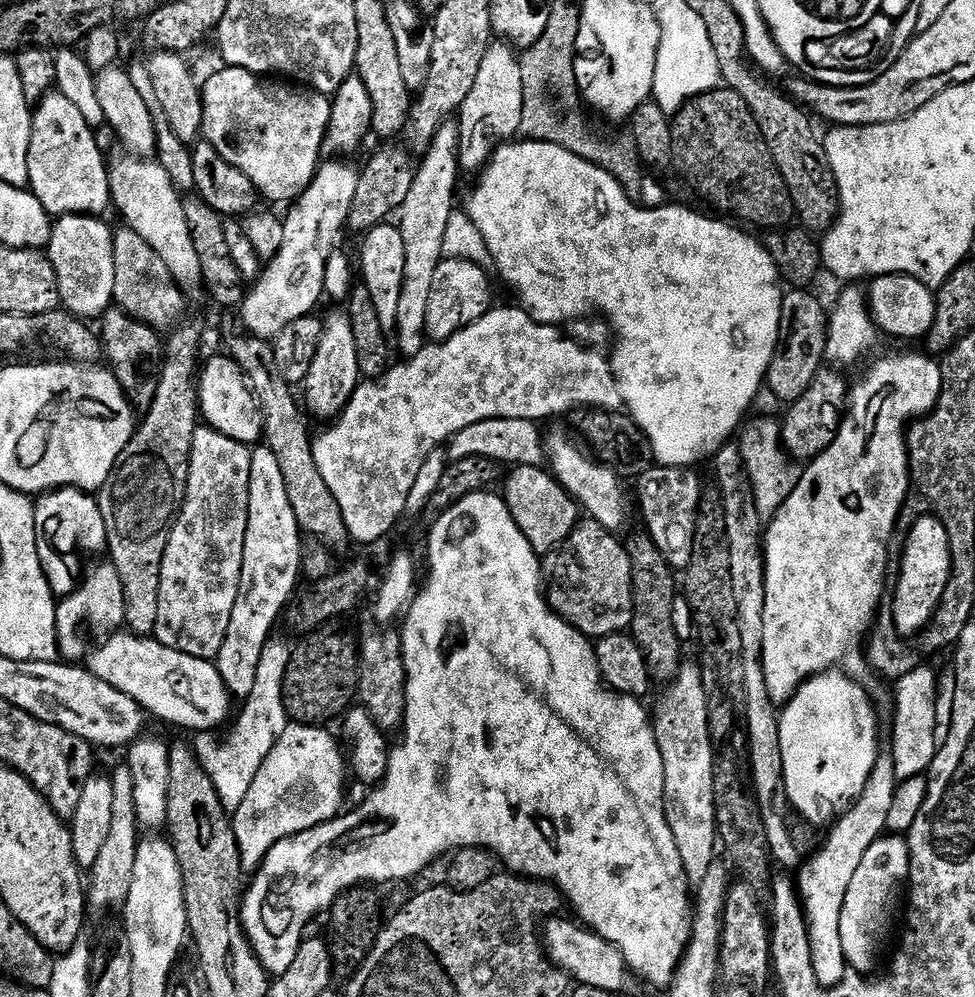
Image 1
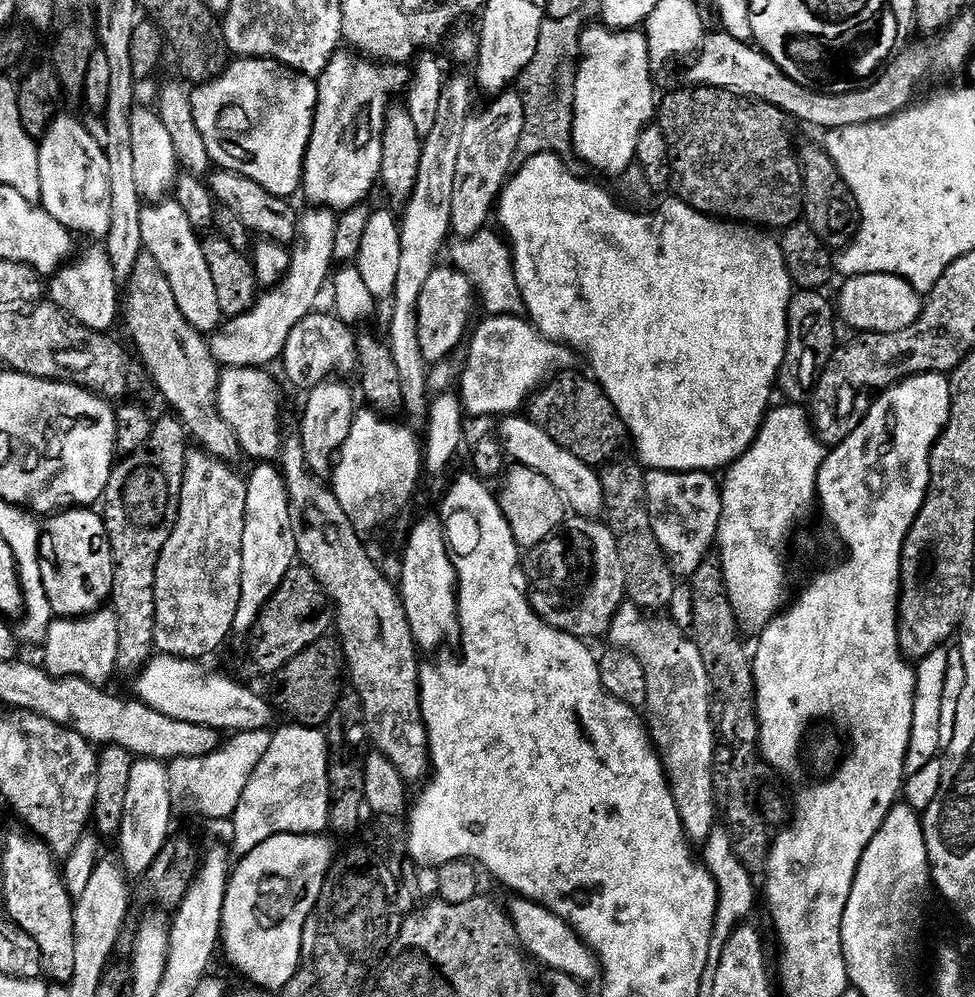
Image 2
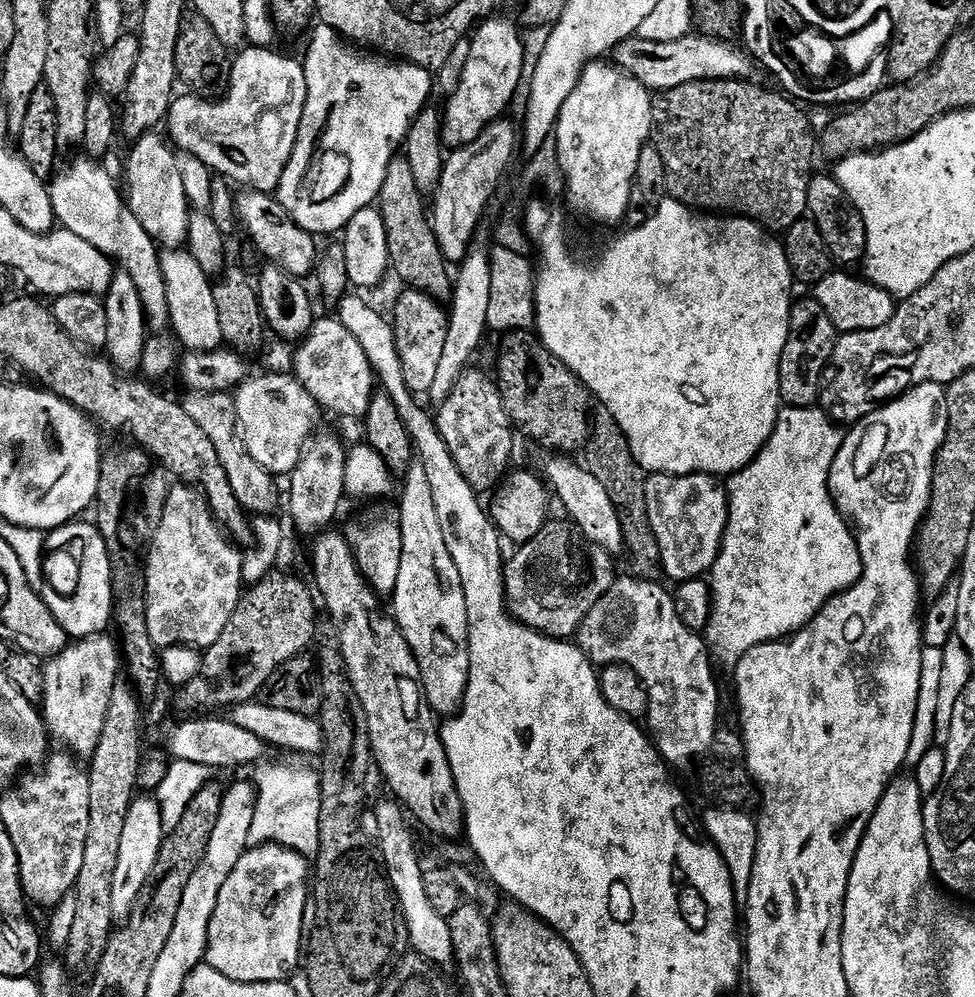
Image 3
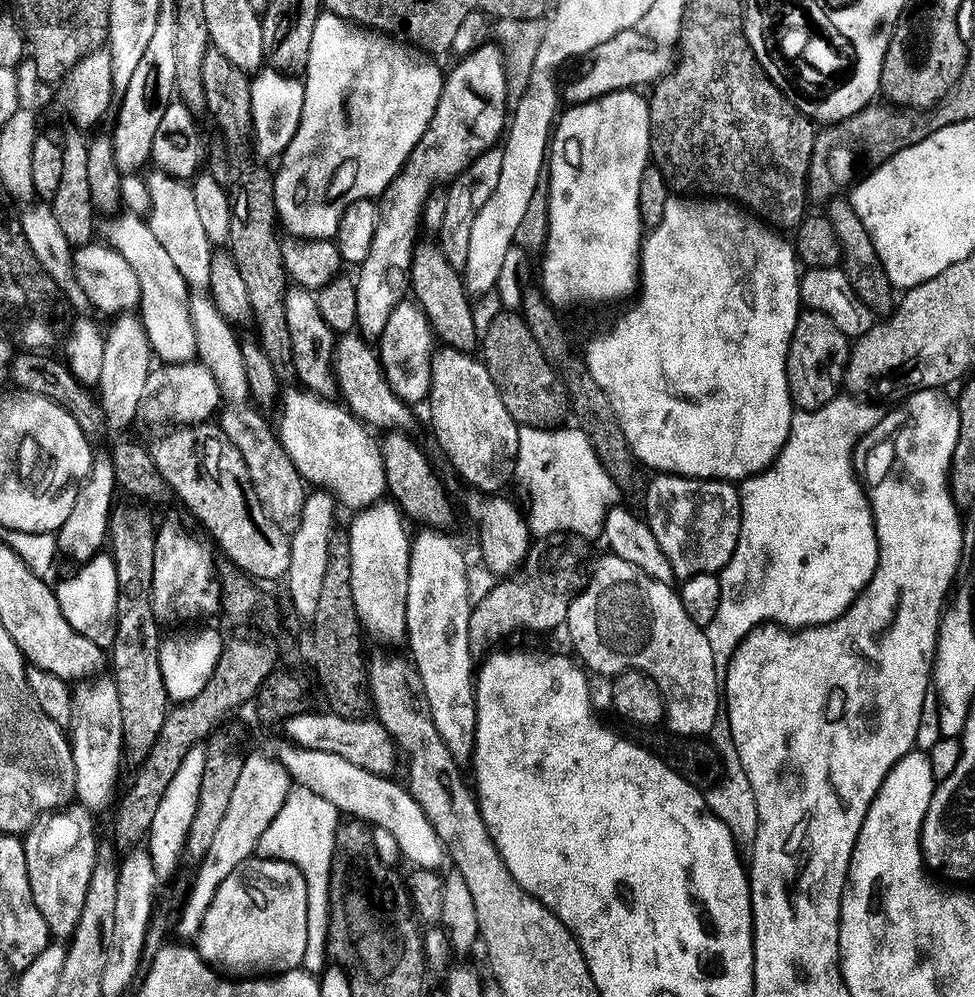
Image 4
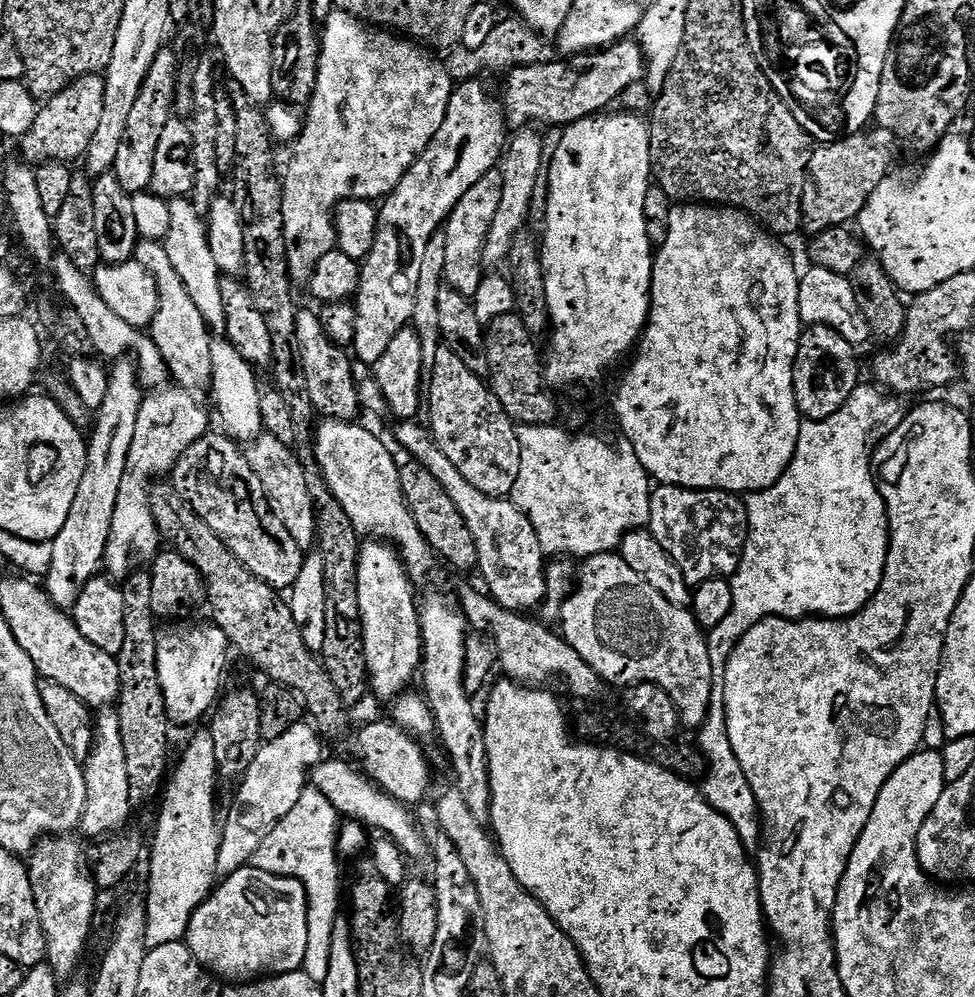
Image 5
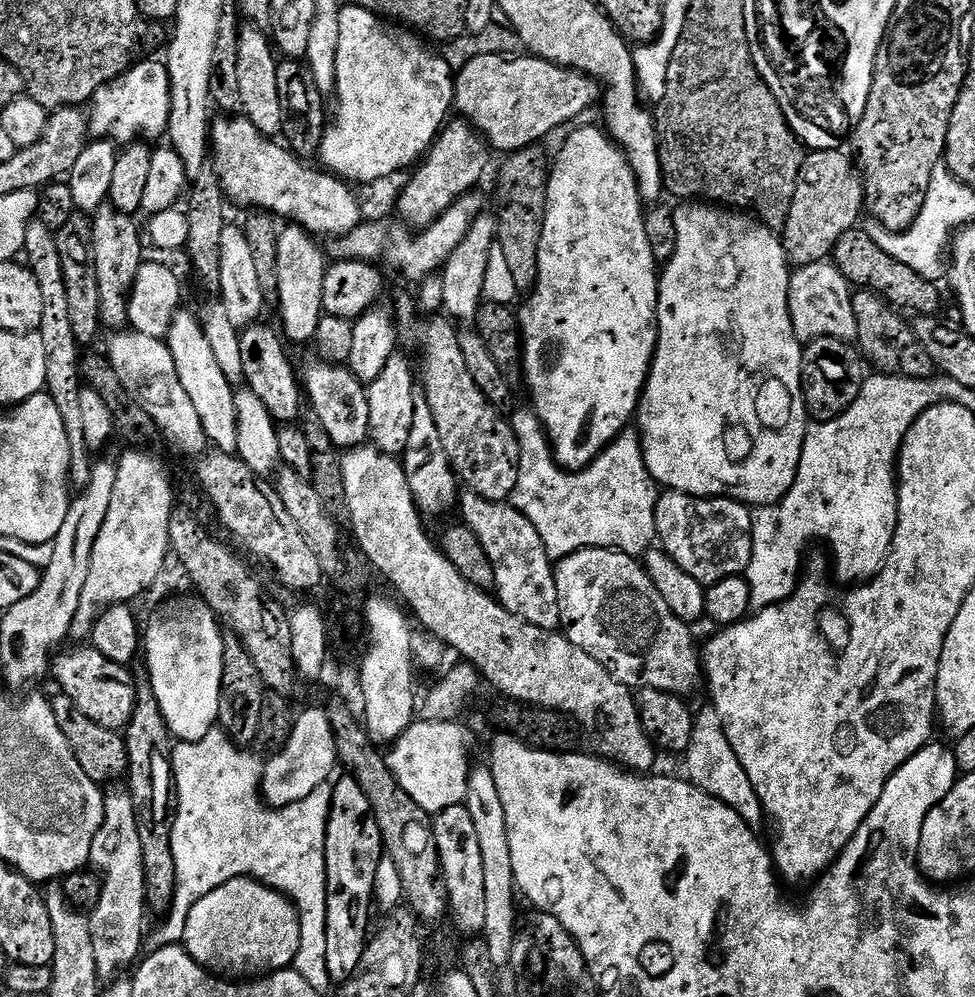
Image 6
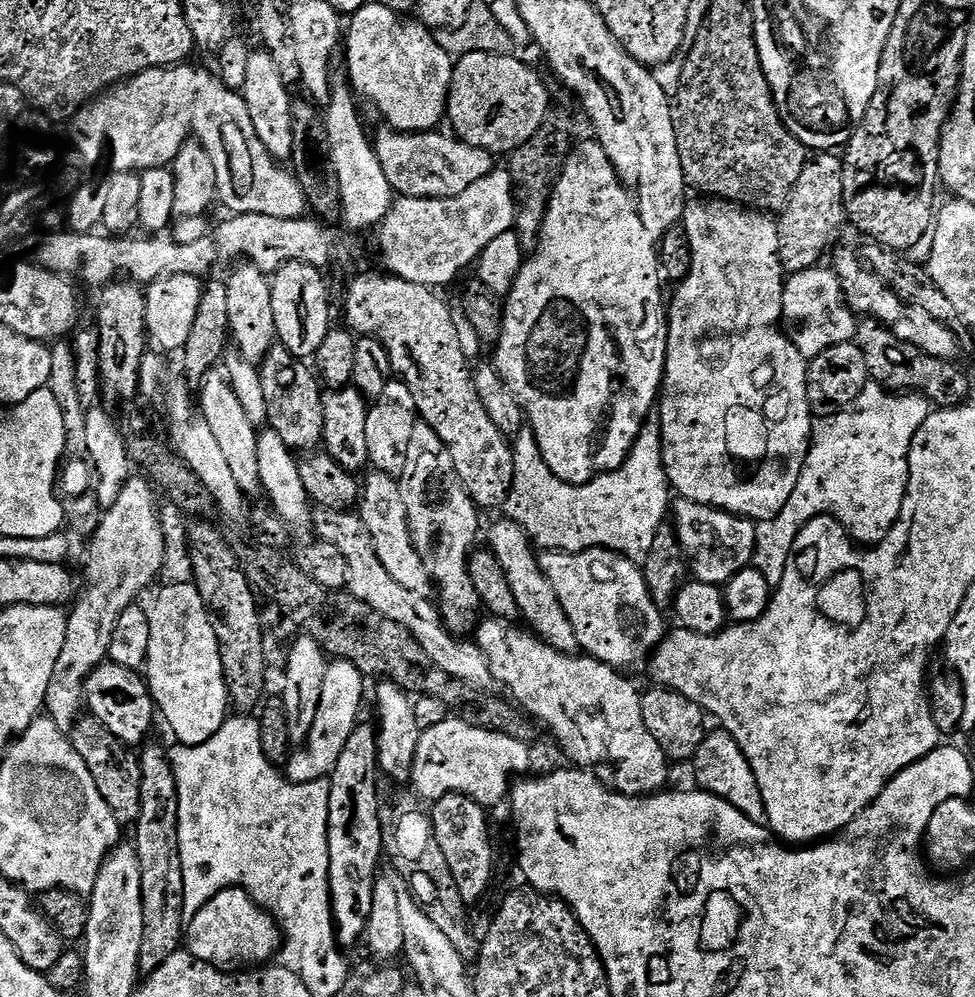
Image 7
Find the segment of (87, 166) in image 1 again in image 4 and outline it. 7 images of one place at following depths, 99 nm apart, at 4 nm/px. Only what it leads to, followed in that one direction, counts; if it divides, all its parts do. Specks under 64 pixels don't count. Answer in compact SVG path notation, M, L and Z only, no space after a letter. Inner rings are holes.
M113 215L113 220L103 221L102 236L107 247L112 248L126 262L130 262L140 287L138 315L146 326L155 359L164 364L190 364L197 359L194 322L190 314L192 296L186 278L178 274L178 266L166 254L162 242L154 238L154 230L148 227L147 219L136 216Z

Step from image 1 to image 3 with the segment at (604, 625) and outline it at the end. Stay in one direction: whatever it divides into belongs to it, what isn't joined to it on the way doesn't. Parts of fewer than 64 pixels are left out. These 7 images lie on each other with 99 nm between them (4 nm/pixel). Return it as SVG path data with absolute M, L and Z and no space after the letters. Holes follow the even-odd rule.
M549 522L530 542L519 545L516 553L511 553L504 569L504 589L508 601L508 611L521 620L527 628L540 632L544 636L553 636L555 640L568 640L575 637L590 614L618 579L618 571L612 565L613 553L602 546L590 542L579 528L571 523L556 524Z

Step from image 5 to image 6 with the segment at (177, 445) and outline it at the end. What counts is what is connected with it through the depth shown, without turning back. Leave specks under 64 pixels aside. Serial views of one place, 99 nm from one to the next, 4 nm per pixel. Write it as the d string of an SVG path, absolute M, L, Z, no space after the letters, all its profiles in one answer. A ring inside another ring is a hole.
M128 450L116 464L114 495L106 522L98 530L94 554L90 554L90 574L82 586L78 614L74 614L71 639L84 642L91 637L96 619L115 604L128 604L140 596L160 576L164 563L170 560L170 518L172 505L172 480L164 464L148 450Z

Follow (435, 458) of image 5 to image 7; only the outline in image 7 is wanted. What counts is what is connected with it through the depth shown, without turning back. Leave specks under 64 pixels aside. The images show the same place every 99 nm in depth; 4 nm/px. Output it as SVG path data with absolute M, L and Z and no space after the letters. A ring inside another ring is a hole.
M501 518L488 532L487 547L502 564L502 570L506 570L506 579L510 582L510 591L514 593L514 602L518 602L520 616L525 620L523 623L554 650L565 652L567 656L577 655L581 647L574 634L574 626L570 626L570 618L566 618L566 610L562 610L558 594L554 594L554 588L540 569L537 549L524 528L513 520Z

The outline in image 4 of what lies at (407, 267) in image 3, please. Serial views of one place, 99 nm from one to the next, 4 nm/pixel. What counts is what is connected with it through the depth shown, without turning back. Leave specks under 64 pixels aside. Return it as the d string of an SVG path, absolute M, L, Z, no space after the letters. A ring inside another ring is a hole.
M417 243L412 258L411 295L426 314L436 339L445 348L469 354L477 351L482 340L481 329L476 329L476 316L472 313L473 297L468 295L461 269L450 266L439 243Z

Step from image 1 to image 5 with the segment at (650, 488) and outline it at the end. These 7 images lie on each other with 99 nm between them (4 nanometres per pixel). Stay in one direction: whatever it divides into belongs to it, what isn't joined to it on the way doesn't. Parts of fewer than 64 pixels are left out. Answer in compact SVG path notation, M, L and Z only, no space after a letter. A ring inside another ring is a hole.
M660 484L651 491L647 527L662 550L666 550L670 558L674 558L688 584L695 586L707 580L730 578L736 573L748 537L748 506L737 493L721 492L718 488L679 488L673 484Z

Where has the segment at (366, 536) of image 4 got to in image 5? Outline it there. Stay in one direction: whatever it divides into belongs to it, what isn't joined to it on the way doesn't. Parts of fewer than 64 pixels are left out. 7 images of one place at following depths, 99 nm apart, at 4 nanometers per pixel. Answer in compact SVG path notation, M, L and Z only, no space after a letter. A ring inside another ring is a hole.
M368 542L361 547L360 557L358 558L358 606L360 607L360 621L364 631L364 662L368 667L368 678L370 681L371 695L376 695L378 699L391 702L409 687L412 679L417 679L418 673L422 668L422 657L424 654L424 643L420 640L420 609L418 607L418 596L412 593L414 582L404 568L404 561L400 559L400 553L393 545L387 542Z

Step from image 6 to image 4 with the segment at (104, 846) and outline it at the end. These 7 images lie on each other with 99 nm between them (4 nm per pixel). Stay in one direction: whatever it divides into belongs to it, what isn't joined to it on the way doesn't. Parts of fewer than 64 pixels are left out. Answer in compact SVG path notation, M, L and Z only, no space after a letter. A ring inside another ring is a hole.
M100 674L75 685L72 693L72 722L70 743L74 770L76 771L75 799L93 814L99 814L112 798L116 778L120 774L120 758L125 753L124 731L122 730L122 701L118 699L118 686L111 675Z

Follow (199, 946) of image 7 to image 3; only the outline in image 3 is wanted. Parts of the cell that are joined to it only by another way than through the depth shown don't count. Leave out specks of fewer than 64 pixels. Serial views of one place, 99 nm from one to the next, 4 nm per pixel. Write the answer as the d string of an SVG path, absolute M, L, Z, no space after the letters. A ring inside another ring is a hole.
M268 843L251 847L238 860L238 865L222 886L208 931L205 963L232 981L289 981L299 962L300 965L302 962L302 930L307 904L309 907L309 857L280 844Z

